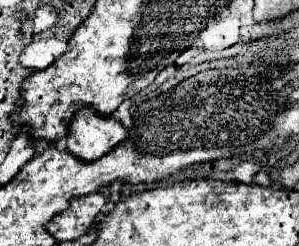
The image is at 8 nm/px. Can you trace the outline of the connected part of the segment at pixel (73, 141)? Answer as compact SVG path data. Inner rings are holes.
M80 109L68 129L68 151L84 161L94 161L112 151L126 139L126 127L110 117L94 113L94 109Z

